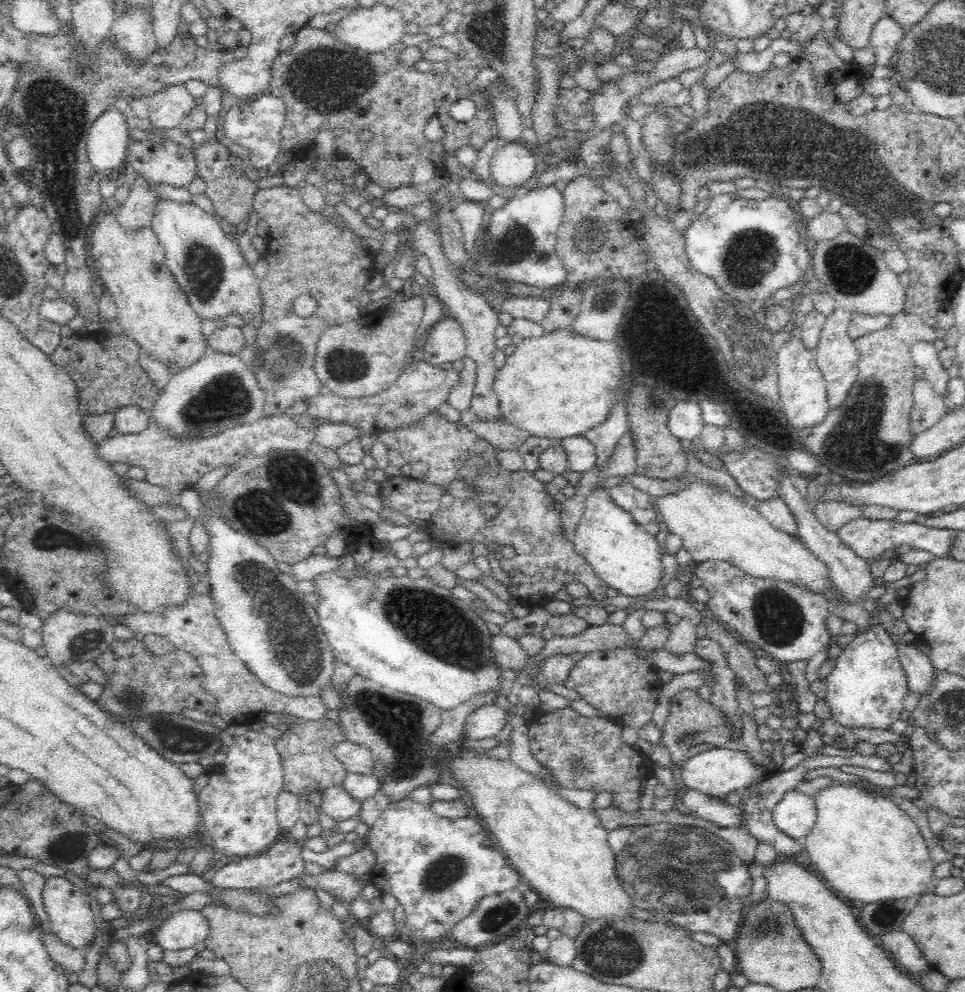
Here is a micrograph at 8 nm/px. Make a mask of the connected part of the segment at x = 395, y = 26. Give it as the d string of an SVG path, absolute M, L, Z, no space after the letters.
M377 3L372 8L360 7L350 12L337 22L332 30L335 37L352 49L362 50L374 54L383 53L402 41L405 35L405 20L402 14L386 3Z

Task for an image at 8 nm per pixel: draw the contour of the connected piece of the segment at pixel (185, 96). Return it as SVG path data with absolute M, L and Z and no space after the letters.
M182 83L152 92L147 99L149 120L157 128L178 127L195 105L195 98Z

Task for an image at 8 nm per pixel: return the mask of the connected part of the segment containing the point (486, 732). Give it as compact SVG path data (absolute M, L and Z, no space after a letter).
M494 703L480 706L468 716L464 736L472 741L503 736L507 727L505 714L506 712Z

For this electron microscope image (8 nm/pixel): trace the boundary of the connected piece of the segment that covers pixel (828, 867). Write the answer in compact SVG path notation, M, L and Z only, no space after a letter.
M836 780L832 786L826 786L826 788L822 788L813 794L812 800L816 808L816 823L813 824L813 828L808 834L804 834L804 838L799 843L802 844L803 851L808 854L807 862L820 873L821 878L829 889L836 890L838 894L841 894L842 897L849 898L850 901L861 900L866 903L881 904L885 900L898 898L898 896L900 898L908 898L910 894L916 894L916 892L924 890L926 886L932 887L932 884L935 882L933 878L935 866L930 861L930 857L928 857L928 847L926 847L926 843L924 843L924 839L917 825L909 816L906 816L904 810L901 810L900 806L892 799L885 797L885 795L880 795L880 793L869 792L864 788L860 788L860 786L856 786L856 783Z

